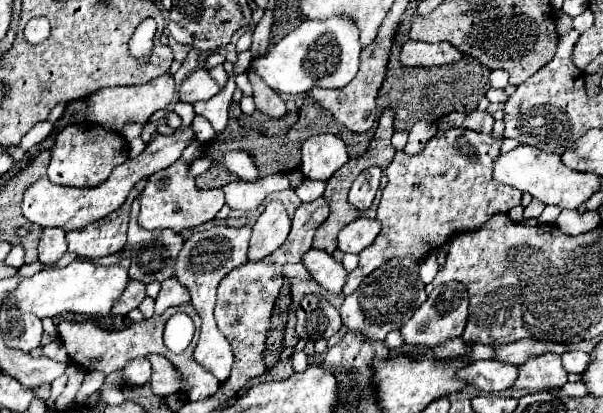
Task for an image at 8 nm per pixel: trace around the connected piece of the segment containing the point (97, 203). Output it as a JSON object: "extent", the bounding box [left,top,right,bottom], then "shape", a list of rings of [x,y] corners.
{"extent":[21,127,195,231],"shape":[[[183,127],[177,129],[177,133],[173,135],[157,135],[147,147],[145,151],[135,157],[129,159],[125,165],[119,165],[113,169],[111,177],[99,185],[99,187],[89,187],[89,189],[73,189],[73,187],[63,187],[63,185],[55,185],[51,183],[47,177],[41,177],[37,183],[29,185],[25,195],[23,195],[23,203],[21,203],[21,211],[25,215],[25,219],[29,219],[31,223],[37,223],[41,227],[63,227],[65,231],[73,231],[73,229],[81,229],[113,211],[117,211],[121,207],[121,203],[125,203],[129,191],[135,187],[135,183],[143,177],[149,177],[165,167],[169,167],[171,163],[175,163],[181,157],[181,151],[185,147],[189,147],[189,143],[195,141],[195,133],[193,127]]]}

